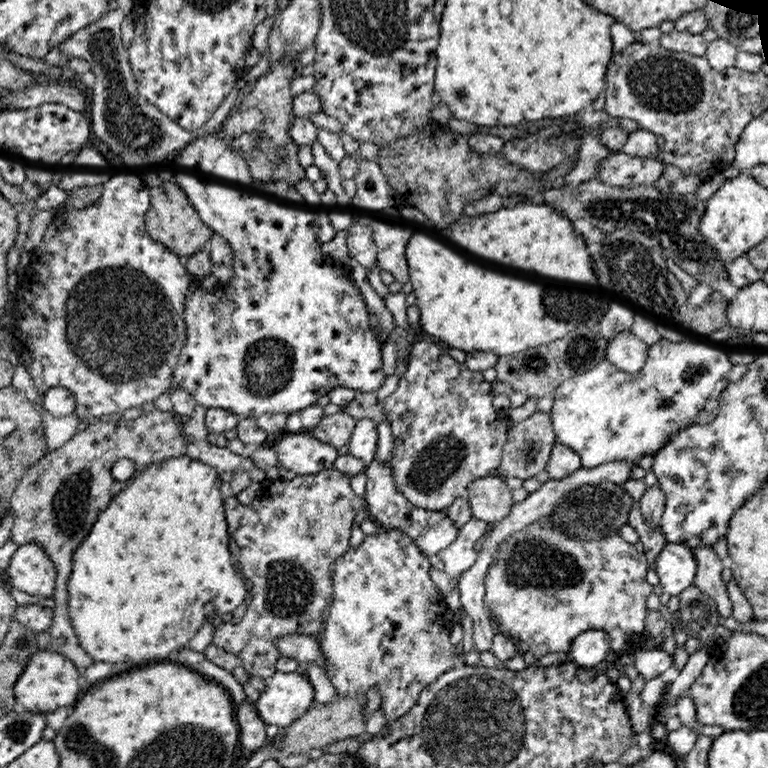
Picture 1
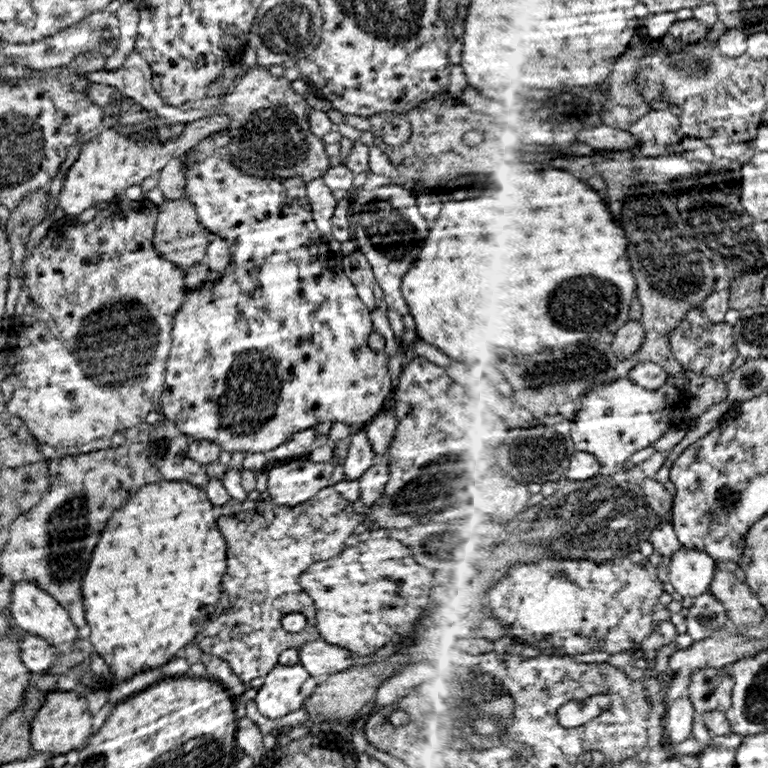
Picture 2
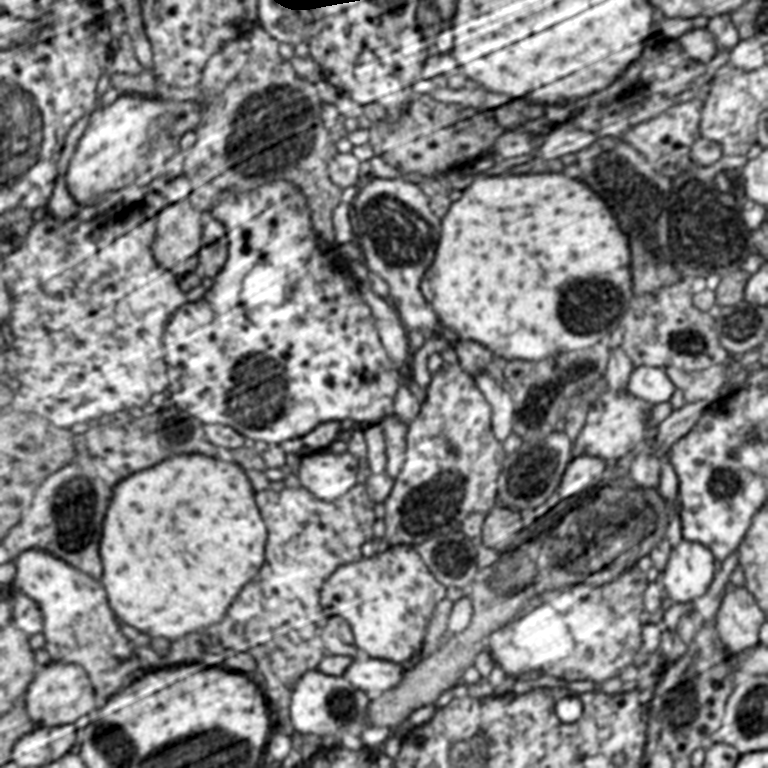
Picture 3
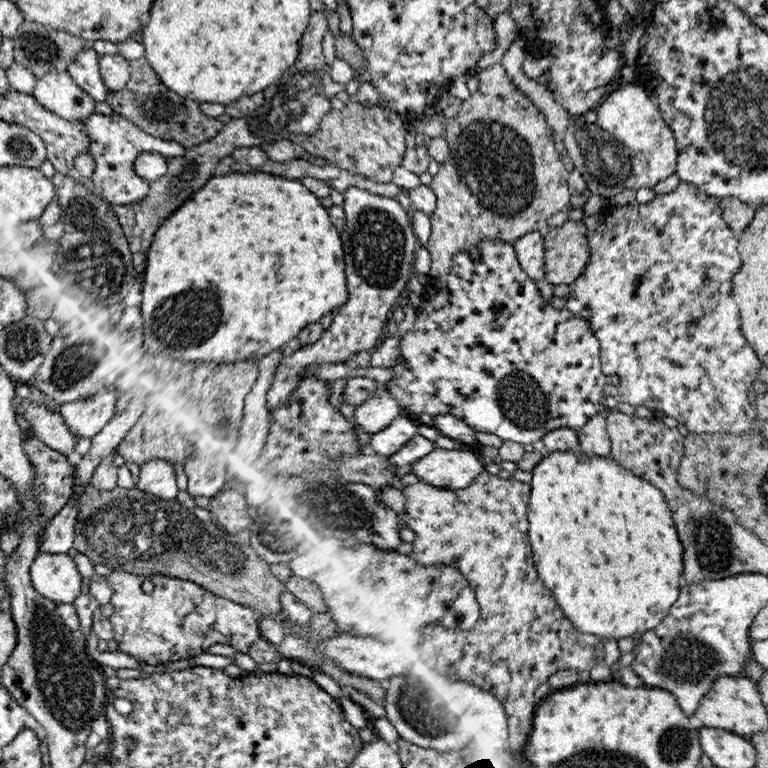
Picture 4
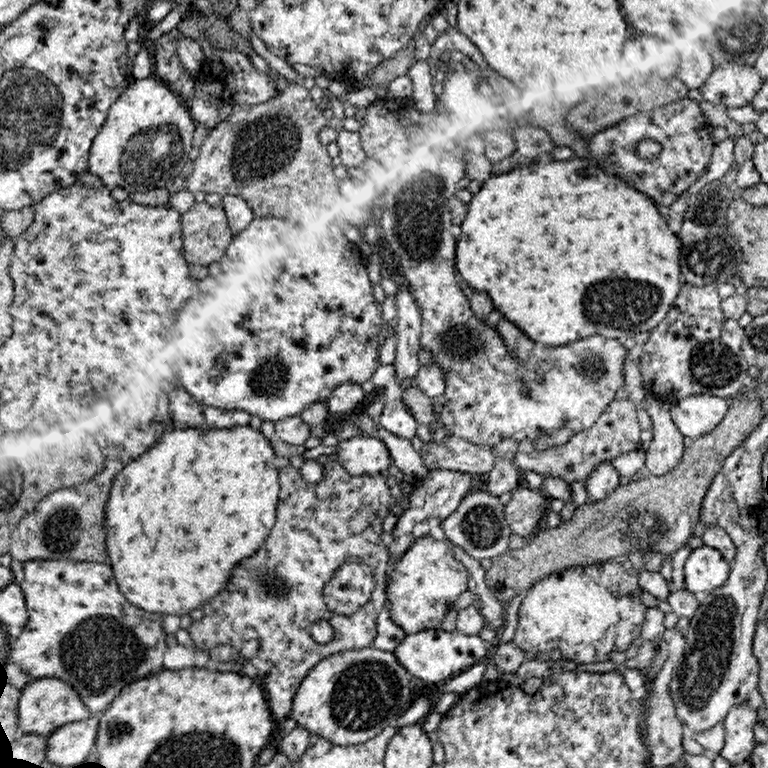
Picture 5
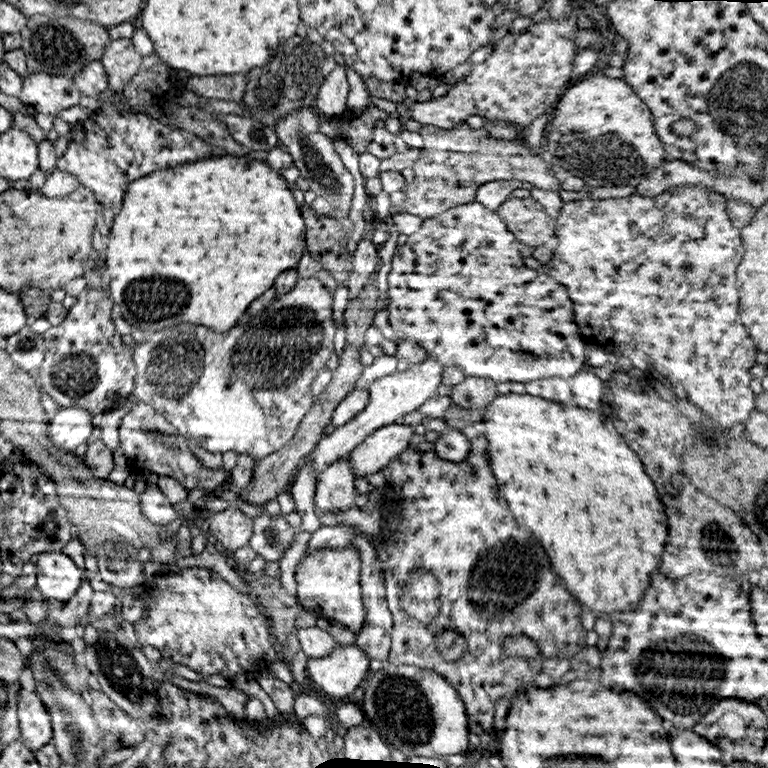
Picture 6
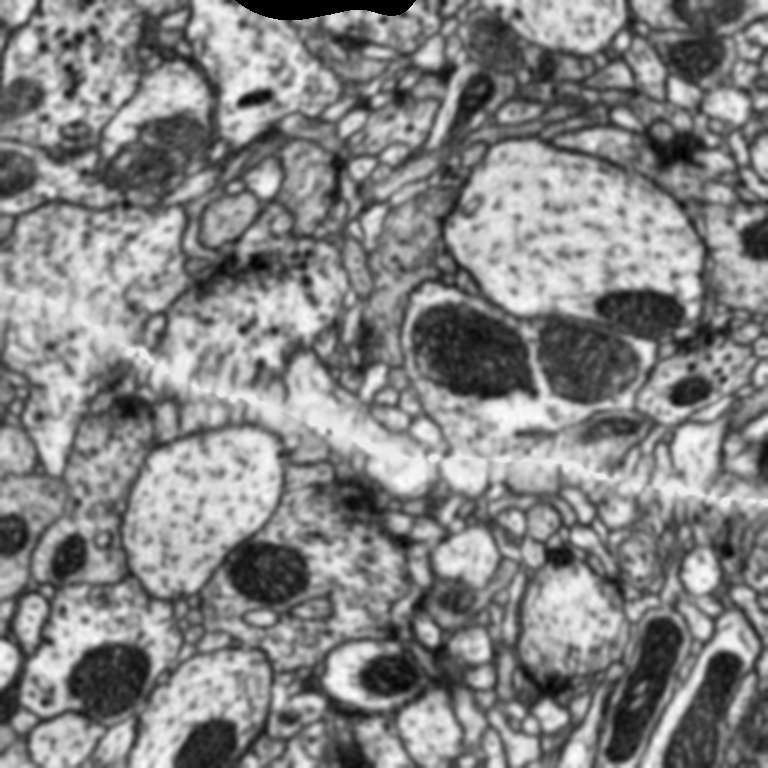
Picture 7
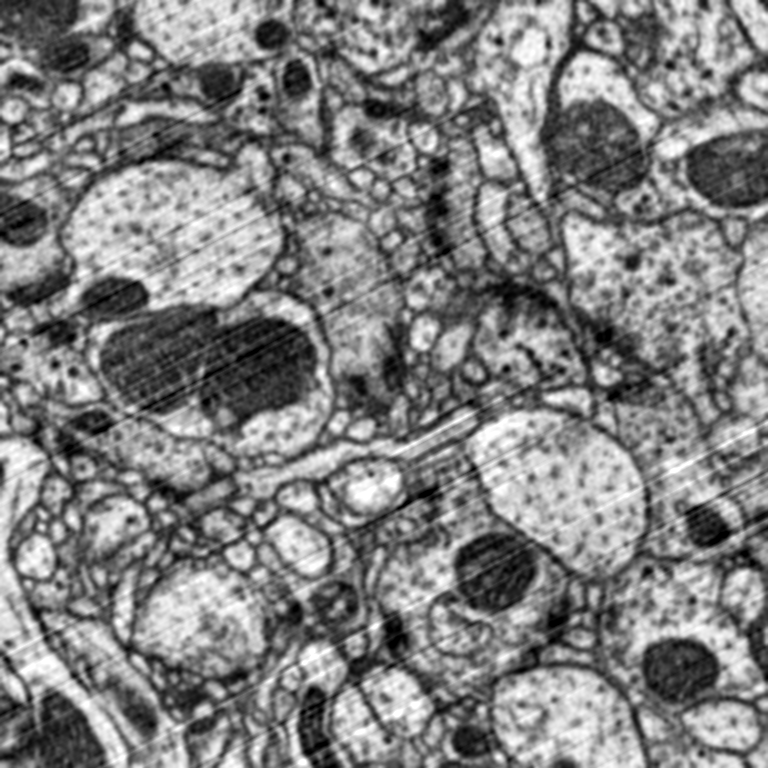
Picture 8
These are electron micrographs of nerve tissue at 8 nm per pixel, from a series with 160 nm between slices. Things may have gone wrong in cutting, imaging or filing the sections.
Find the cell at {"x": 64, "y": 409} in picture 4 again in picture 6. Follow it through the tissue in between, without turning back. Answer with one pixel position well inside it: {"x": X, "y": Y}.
{"x": 69, "y": 428}

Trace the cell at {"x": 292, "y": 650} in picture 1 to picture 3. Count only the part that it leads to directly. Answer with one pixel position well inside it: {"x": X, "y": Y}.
{"x": 375, "y": 674}

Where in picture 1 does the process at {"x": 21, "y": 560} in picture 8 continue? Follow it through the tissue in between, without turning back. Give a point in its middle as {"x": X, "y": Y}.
{"x": 676, "y": 567}

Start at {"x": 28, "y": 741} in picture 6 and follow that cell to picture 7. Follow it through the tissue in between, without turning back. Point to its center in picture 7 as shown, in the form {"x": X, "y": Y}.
{"x": 741, "y": 706}

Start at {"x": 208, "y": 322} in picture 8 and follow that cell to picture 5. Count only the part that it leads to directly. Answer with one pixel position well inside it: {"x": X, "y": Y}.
{"x": 490, "y": 396}

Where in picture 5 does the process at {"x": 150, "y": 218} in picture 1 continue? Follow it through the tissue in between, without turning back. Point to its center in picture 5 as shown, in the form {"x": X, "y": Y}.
{"x": 207, "y": 230}

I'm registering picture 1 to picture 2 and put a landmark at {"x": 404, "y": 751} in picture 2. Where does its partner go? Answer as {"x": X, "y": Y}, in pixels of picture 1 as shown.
{"x": 418, "y": 756}

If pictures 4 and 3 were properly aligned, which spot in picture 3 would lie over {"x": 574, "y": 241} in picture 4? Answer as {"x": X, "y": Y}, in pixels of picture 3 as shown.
{"x": 177, "y": 228}

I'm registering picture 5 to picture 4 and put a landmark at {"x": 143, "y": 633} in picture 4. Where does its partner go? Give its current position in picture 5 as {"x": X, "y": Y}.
{"x": 618, "y": 629}

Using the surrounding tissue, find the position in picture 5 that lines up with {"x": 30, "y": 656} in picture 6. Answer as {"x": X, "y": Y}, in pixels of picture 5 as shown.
{"x": 749, "y": 646}

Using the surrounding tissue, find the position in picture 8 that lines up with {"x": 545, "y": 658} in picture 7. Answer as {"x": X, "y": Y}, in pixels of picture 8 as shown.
{"x": 237, "y": 652}

